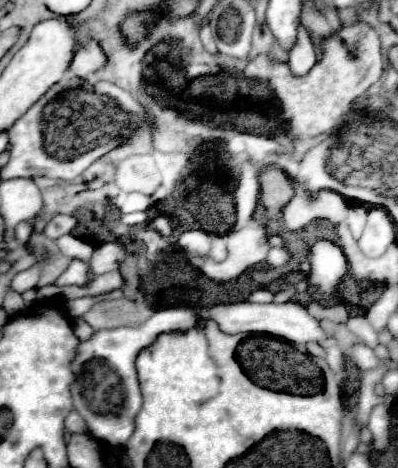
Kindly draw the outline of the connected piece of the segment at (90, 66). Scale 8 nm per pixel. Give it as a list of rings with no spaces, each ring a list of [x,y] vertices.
[[[87,43],[87,45],[77,47],[77,55],[73,57],[69,73],[85,79],[87,73],[99,69],[101,65],[105,65],[105,55],[101,53],[99,45],[97,43]]]

